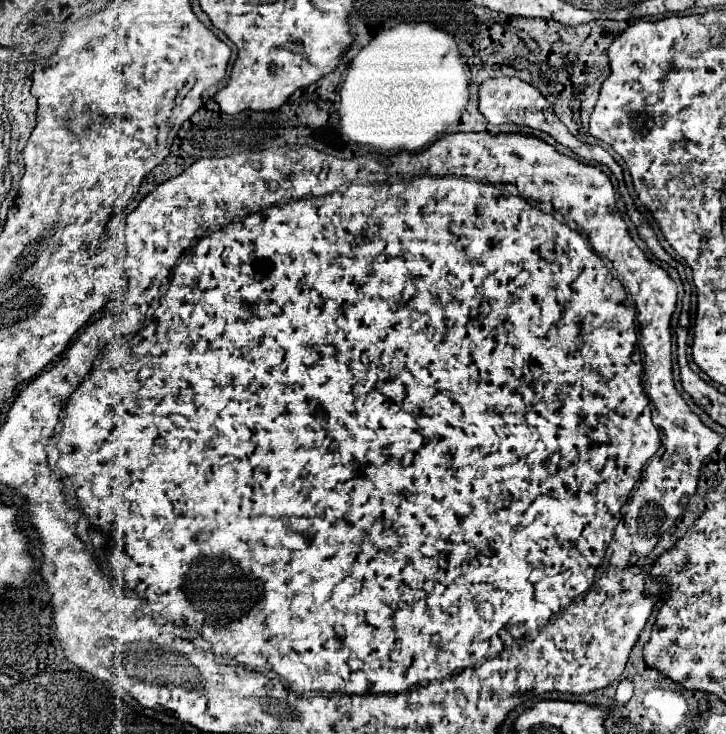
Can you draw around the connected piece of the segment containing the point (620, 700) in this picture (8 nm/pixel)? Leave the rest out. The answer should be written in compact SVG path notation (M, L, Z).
M622 680L618 690L616 690L616 710L622 708L630 698L632 698L632 692L634 692L634 686L630 680Z

